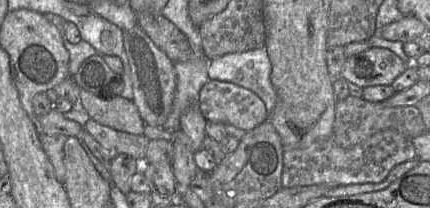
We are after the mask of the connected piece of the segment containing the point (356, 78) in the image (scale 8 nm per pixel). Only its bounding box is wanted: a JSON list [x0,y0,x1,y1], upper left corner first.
[341,47,406,88]

